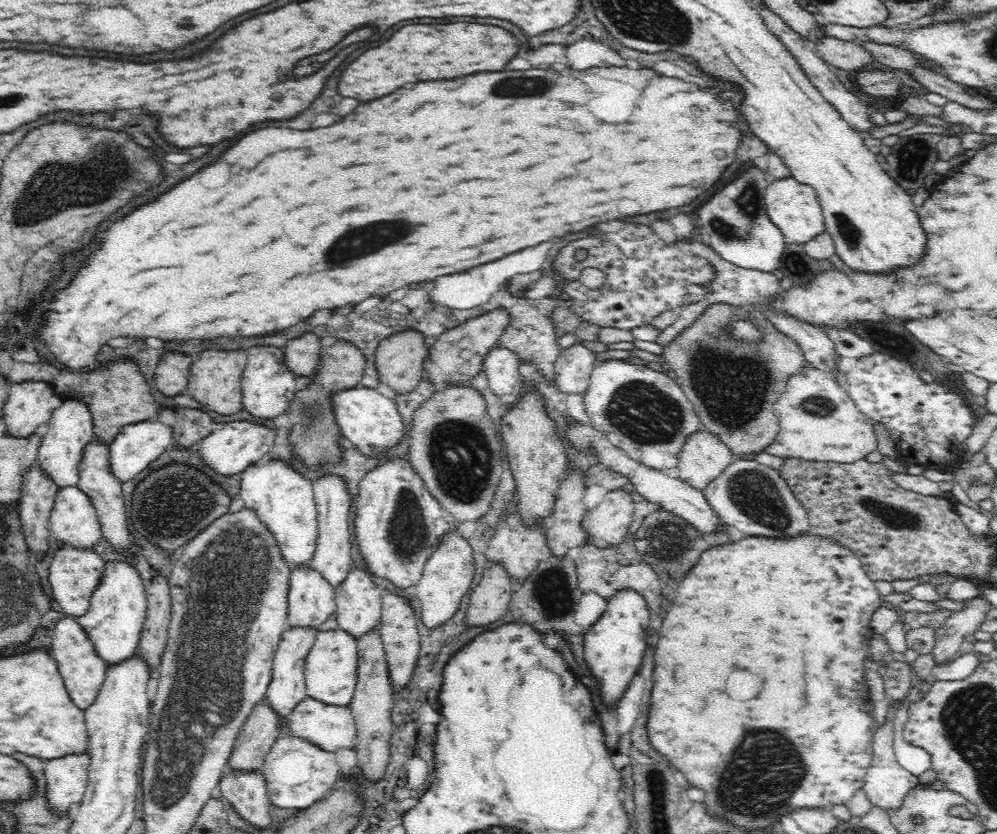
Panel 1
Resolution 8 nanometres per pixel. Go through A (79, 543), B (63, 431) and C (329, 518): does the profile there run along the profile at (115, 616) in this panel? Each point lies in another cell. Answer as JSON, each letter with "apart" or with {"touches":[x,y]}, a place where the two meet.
{"A":"apart","B":"apart","C":"apart"}

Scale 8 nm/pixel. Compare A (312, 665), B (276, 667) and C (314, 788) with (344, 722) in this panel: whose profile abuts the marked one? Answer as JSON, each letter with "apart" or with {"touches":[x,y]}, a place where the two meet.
{"A":{"touches":[324,701]},"B":{"touches":[289,713]},"C":{"touches":[311,744]}}

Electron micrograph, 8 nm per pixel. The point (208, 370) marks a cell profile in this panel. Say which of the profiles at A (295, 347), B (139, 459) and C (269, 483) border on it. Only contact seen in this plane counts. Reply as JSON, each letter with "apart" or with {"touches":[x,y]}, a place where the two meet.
{"A":"apart","B":"apart","C":"apart"}

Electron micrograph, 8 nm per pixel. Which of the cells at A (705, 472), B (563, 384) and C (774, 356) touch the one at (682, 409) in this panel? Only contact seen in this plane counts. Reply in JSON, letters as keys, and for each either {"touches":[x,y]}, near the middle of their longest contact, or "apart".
{"A":{"touches":[683,443]},"B":{"touches":[587,377]},"C":{"touches":[685,397]}}

